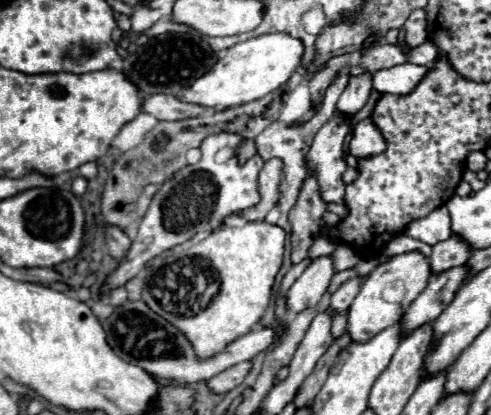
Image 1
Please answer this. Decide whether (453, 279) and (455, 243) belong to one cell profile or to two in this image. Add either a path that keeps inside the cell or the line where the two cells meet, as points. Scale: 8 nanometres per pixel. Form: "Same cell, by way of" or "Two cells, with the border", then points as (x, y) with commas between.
Two cells, with the border (434, 274), (445, 272), (446, 270), (450, 270), (450, 268), (455, 268), (456, 266), (463, 266), (464, 264), (468, 263)

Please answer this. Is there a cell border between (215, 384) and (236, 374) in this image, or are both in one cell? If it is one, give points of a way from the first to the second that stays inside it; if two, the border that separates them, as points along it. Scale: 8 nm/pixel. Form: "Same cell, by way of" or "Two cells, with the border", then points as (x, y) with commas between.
Same cell, by way of (224, 379)

